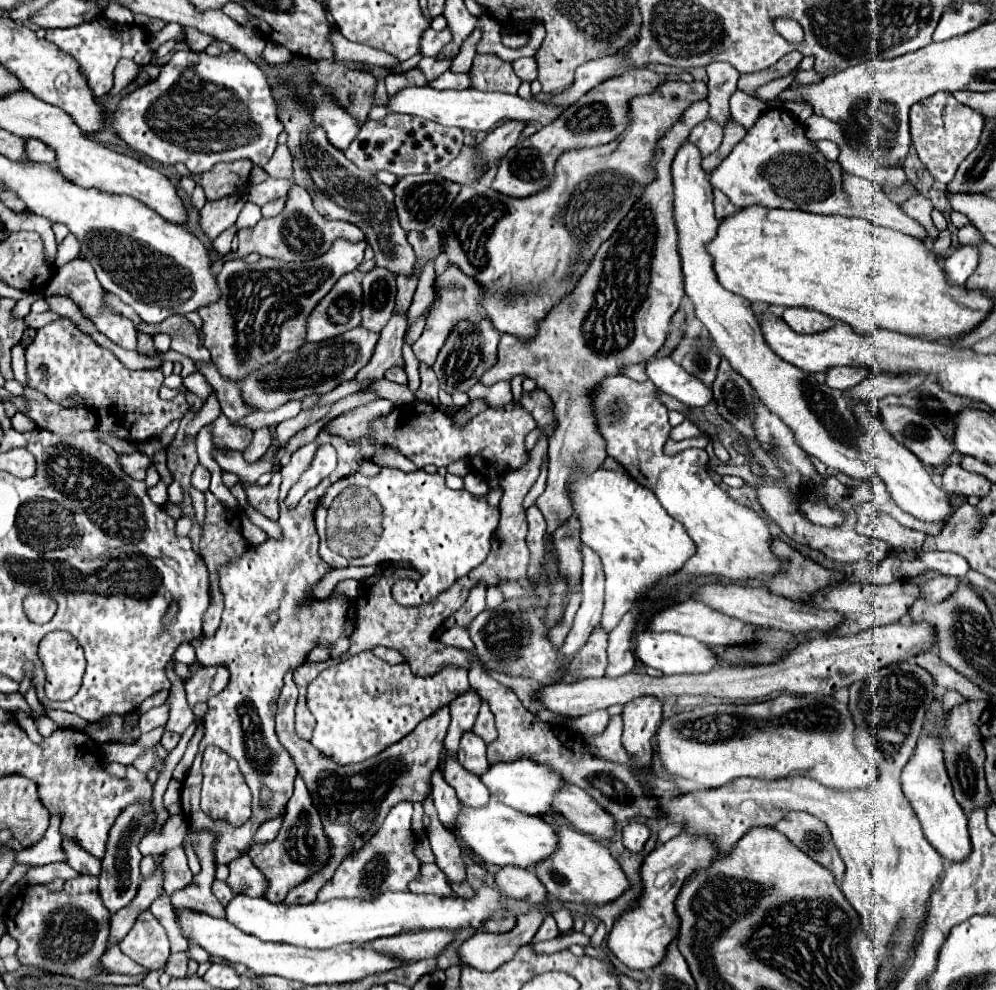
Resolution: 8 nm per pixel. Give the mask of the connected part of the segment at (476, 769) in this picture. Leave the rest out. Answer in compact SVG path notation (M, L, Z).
M468 733L462 737L460 741L460 751L458 751L458 763L470 771L470 773L476 773L478 777L484 775L488 771L488 761L486 761L486 743L474 735L474 733Z

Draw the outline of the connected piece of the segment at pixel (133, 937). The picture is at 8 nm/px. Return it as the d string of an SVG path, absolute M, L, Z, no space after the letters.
M144 911L120 943L120 951L138 965L154 971L164 967L170 955L170 943L164 927L154 919L150 911Z

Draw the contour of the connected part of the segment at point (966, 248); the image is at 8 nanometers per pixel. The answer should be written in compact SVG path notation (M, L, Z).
M962 245L944 259L944 269L954 285L964 285L978 267L980 249L976 245Z

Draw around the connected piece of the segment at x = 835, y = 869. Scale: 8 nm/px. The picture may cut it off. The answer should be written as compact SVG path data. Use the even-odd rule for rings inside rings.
M788 811L774 825L774 829L780 831L782 835L786 835L798 849L802 849L814 861L818 861L820 865L830 869L838 881L842 879L842 875L844 875L842 857L840 857L836 845L832 843L832 835L830 835L828 827L820 819L816 819L808 813Z

